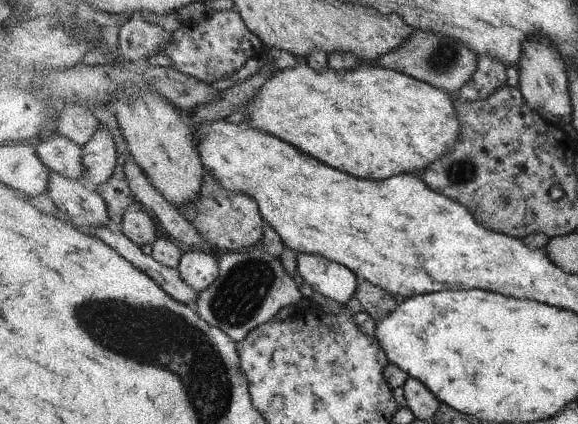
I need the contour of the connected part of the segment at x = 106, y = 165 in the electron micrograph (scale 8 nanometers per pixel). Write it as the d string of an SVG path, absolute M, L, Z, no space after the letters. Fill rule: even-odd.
M99 129L89 144L84 146L86 174L81 178L89 186L98 187L113 178L120 163L119 144L107 129Z

